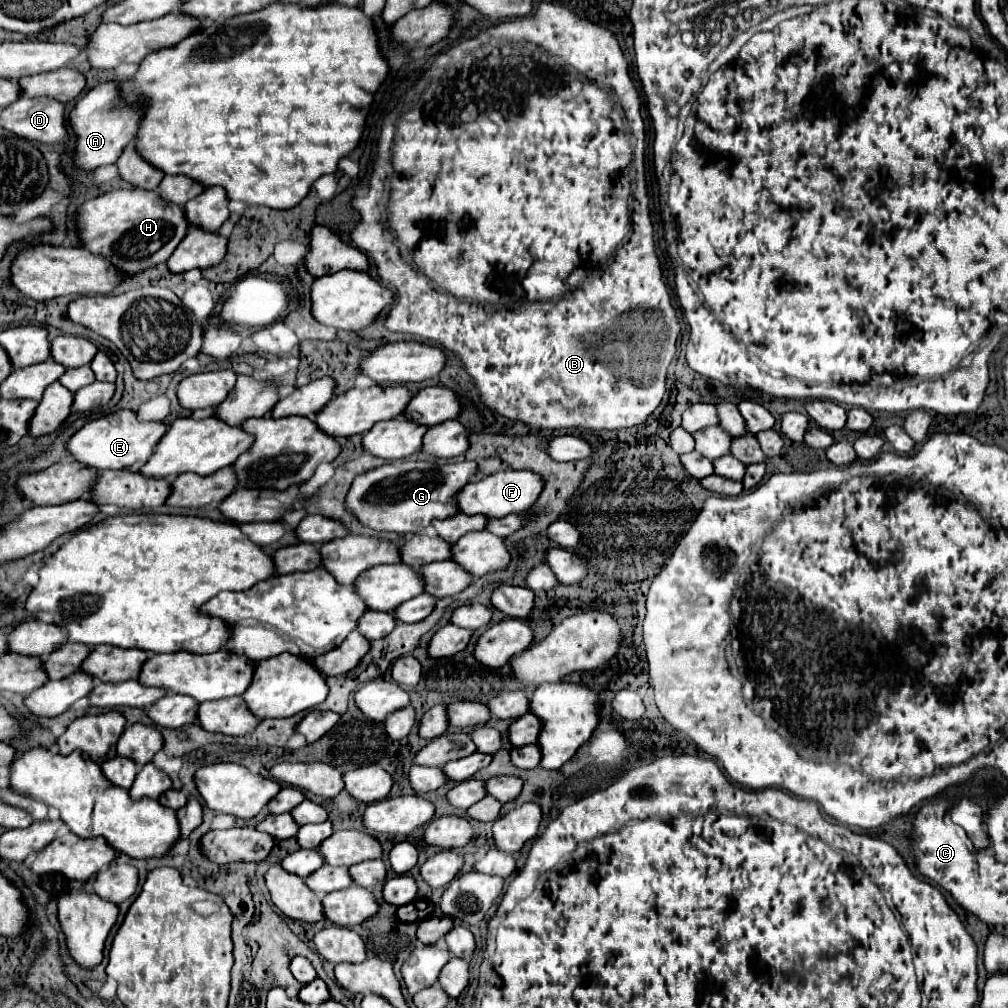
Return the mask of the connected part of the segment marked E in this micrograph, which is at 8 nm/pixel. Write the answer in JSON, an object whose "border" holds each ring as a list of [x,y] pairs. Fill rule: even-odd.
{"border":[[[119,409],[115,413],[97,417],[89,423],[85,423],[79,431],[71,435],[65,449],[73,457],[73,461],[79,461],[91,469],[127,469],[137,471],[145,459],[149,459],[149,451],[153,451],[153,443],[165,435],[167,427],[163,423],[141,423],[137,421],[135,413],[129,409]]]}

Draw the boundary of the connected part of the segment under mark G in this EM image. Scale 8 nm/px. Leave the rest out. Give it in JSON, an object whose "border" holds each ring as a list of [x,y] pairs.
{"border":[[[393,461],[361,473],[353,479],[345,497],[345,509],[357,517],[359,523],[373,531],[387,533],[419,533],[431,525],[433,519],[447,519],[457,513],[453,495],[471,481],[477,473],[475,463],[443,463],[443,461]]]}

